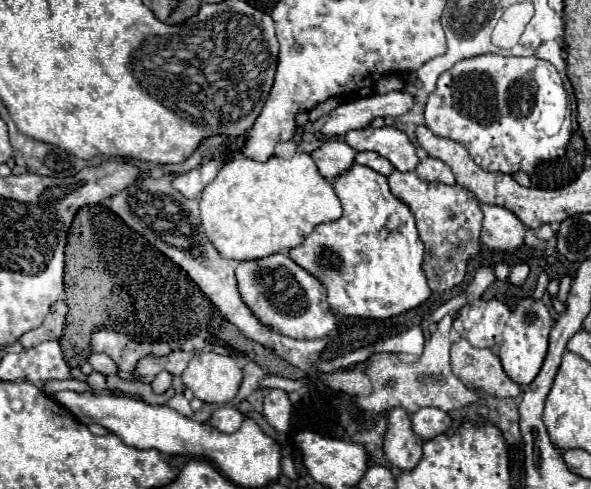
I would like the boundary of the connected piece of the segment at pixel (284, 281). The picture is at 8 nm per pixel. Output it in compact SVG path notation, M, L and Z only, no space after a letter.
M274 253L266 259L242 261L236 267L236 279L244 303L262 323L274 327L282 335L294 339L322 339L338 327L340 317L328 305L326 287L312 273L296 265L288 253Z

